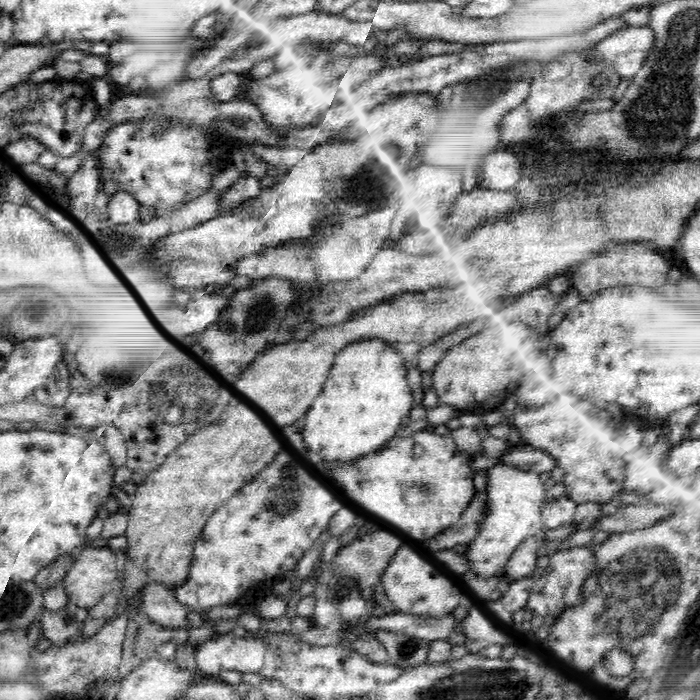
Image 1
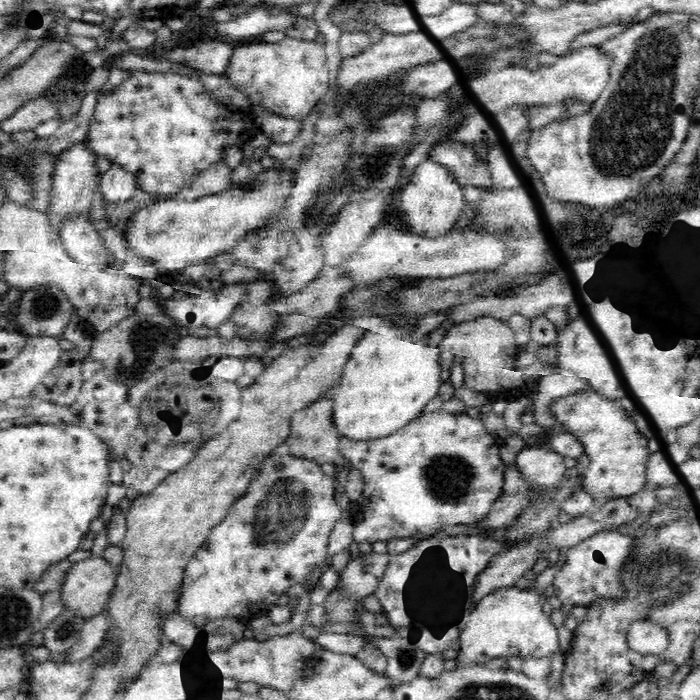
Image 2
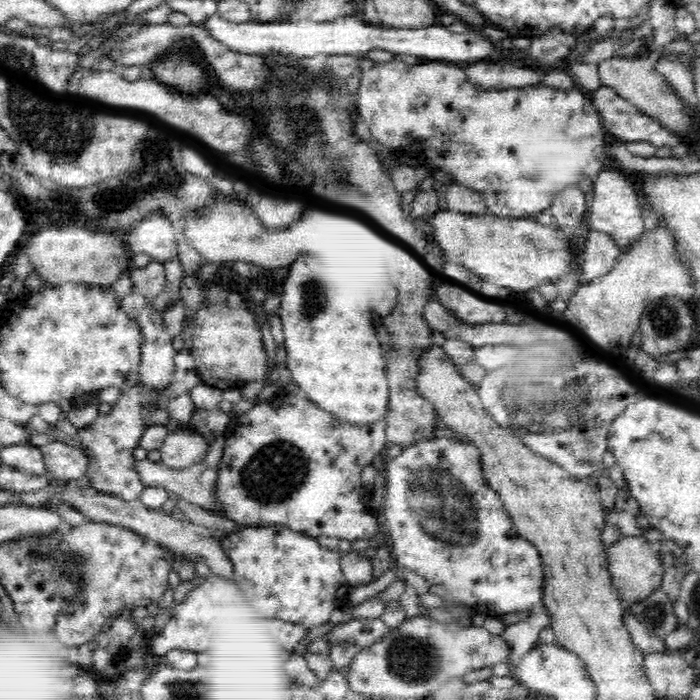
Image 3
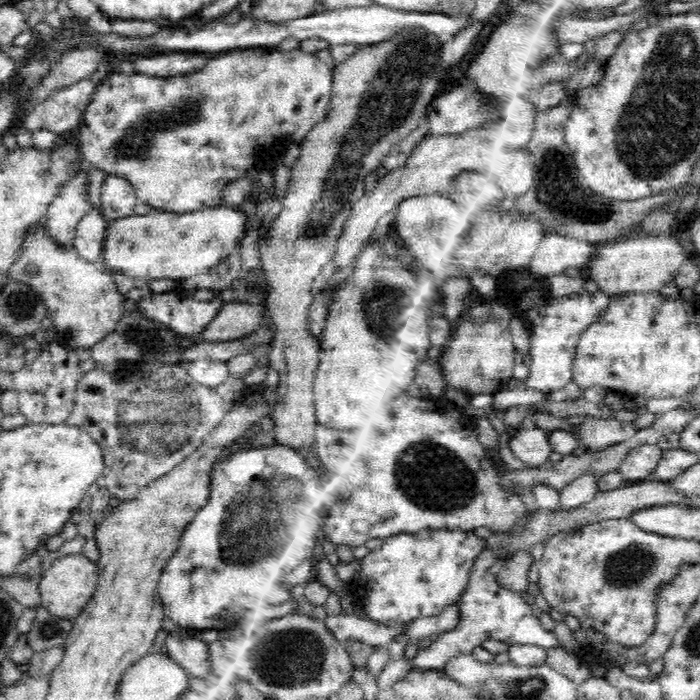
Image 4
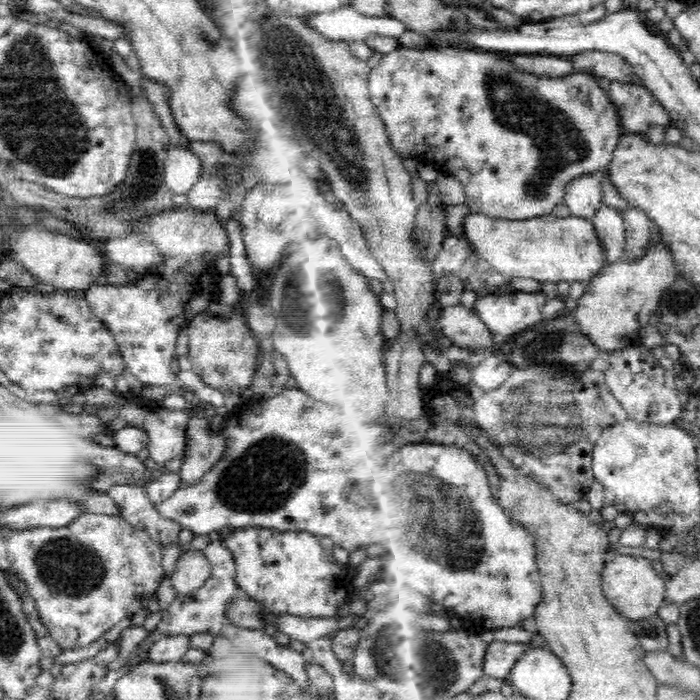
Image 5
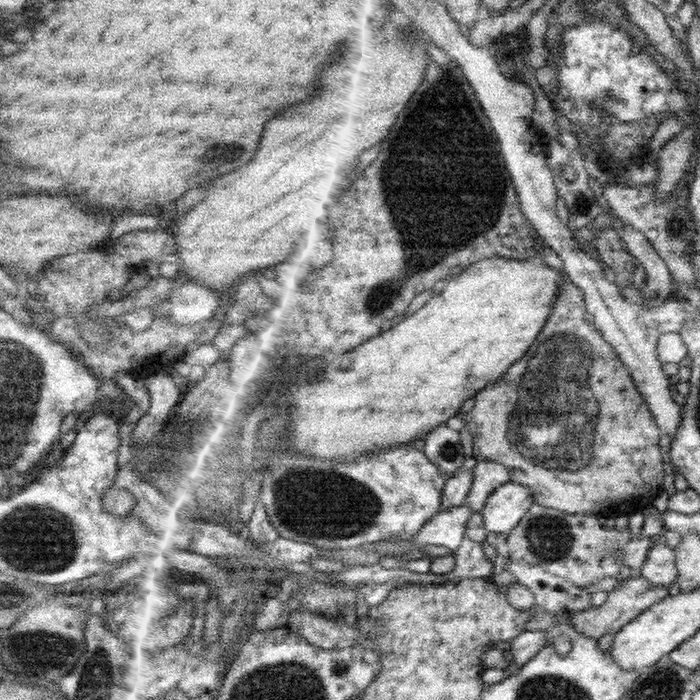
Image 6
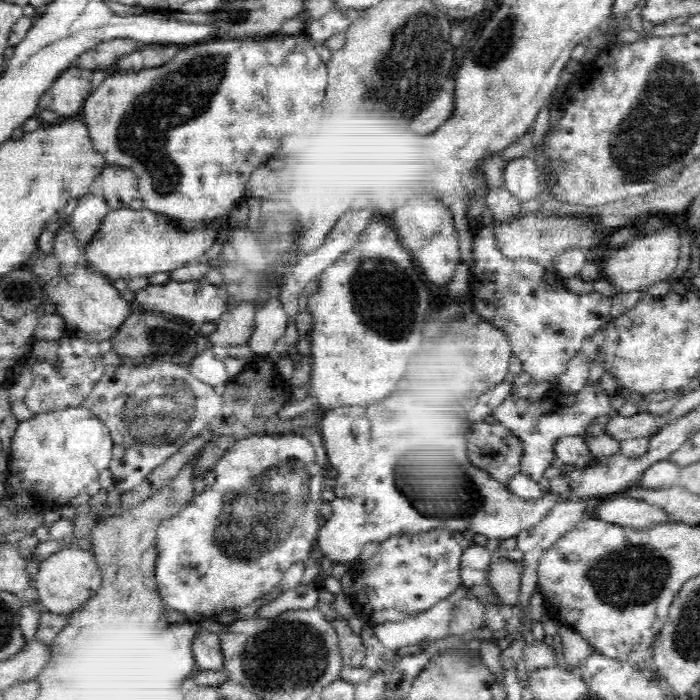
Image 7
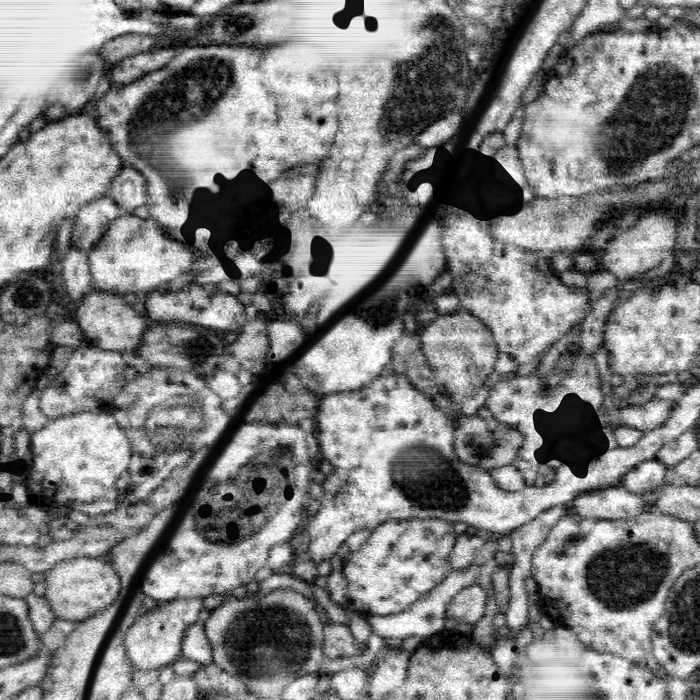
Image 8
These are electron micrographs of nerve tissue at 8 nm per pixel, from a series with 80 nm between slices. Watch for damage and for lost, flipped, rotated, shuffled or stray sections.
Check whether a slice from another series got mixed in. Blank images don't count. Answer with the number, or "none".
6

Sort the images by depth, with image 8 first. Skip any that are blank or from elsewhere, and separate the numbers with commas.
8, 7, 5, 4, 3, 2, 1

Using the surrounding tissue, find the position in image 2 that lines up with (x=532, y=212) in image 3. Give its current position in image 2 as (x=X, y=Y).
(x=151, y=193)

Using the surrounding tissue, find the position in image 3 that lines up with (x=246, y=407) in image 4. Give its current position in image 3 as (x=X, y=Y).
(x=455, y=392)

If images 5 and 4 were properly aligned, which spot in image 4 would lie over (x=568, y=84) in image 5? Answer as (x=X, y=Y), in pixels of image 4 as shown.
(x=130, y=82)

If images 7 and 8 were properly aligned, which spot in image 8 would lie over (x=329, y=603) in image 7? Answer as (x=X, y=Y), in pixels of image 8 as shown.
(x=314, y=593)

